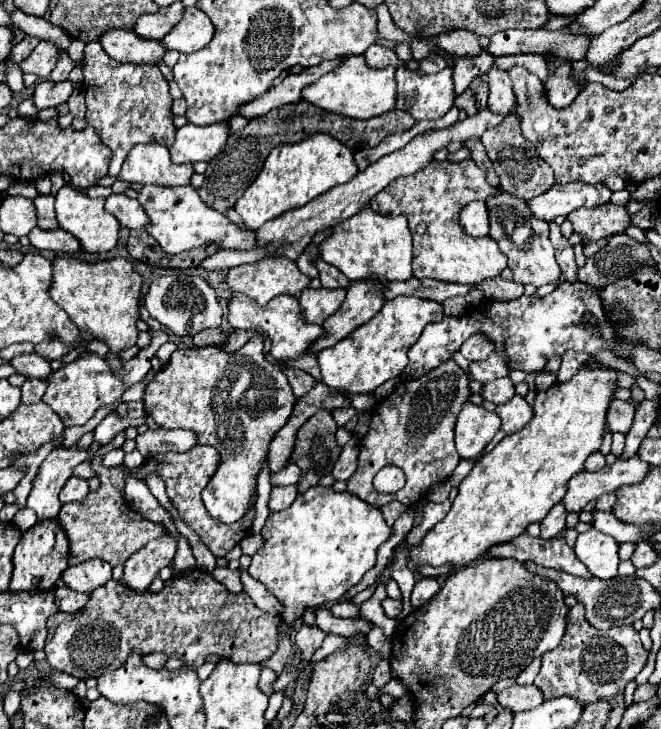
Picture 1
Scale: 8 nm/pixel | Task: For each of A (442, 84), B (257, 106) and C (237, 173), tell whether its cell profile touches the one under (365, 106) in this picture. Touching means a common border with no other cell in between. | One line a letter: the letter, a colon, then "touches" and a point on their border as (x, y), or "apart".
A: touches (396, 88)
B: touches (318, 78)
C: touches (342, 114)

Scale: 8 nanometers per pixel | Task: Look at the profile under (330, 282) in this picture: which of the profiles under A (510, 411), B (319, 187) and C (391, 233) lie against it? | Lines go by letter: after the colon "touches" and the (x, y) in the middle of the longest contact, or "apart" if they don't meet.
A: apart
B: apart
C: touches (336, 267)

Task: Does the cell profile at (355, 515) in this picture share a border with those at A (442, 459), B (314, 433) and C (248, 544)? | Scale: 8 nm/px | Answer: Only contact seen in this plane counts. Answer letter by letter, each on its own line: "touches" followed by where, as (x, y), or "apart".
A: touches (363, 500)
B: touches (309, 488)
C: touches (261, 547)

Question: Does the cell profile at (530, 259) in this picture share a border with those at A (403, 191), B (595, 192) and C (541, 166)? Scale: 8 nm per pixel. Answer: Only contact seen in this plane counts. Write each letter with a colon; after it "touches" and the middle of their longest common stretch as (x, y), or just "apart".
A: touches (499, 248)
B: touches (534, 214)
C: touches (515, 196)

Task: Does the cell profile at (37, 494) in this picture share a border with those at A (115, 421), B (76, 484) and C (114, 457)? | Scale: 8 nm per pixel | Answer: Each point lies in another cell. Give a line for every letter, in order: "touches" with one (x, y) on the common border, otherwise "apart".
A: touches (113, 438)
B: touches (61, 489)
C: touches (110, 450)

